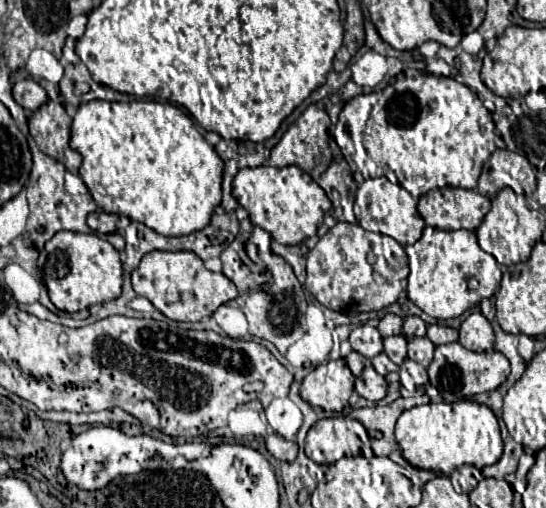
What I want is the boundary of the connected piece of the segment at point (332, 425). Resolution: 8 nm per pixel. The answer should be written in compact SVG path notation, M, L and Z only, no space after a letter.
M335 416L317 421L307 433L305 455L309 459L313 459L315 463L325 464L328 469L329 465L333 465L345 457L363 455L369 461L371 461L371 457L377 457L371 449L370 438L366 429L357 420L348 416Z

